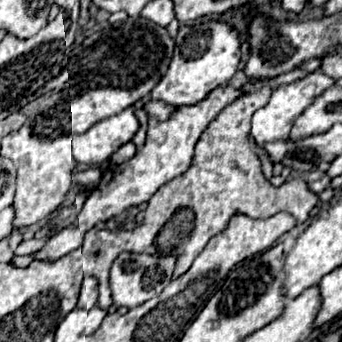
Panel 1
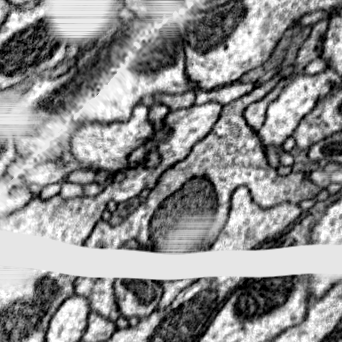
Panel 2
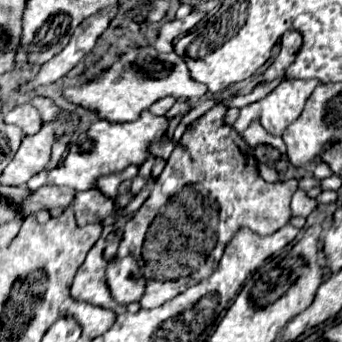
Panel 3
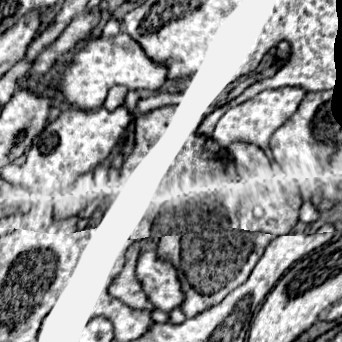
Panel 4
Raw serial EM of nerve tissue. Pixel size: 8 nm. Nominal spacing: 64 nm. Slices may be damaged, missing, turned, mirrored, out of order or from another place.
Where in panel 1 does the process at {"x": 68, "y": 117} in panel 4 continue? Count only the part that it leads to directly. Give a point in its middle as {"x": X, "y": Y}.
{"x": 94, "y": 148}

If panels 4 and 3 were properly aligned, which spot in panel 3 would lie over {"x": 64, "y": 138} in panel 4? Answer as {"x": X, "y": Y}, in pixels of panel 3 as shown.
{"x": 107, "y": 137}

